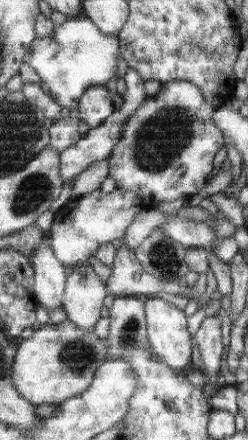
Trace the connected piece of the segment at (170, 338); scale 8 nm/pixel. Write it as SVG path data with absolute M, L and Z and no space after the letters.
M149 296L146 304L148 328L157 354L178 371L194 365L196 342L190 332L190 316L164 298Z

